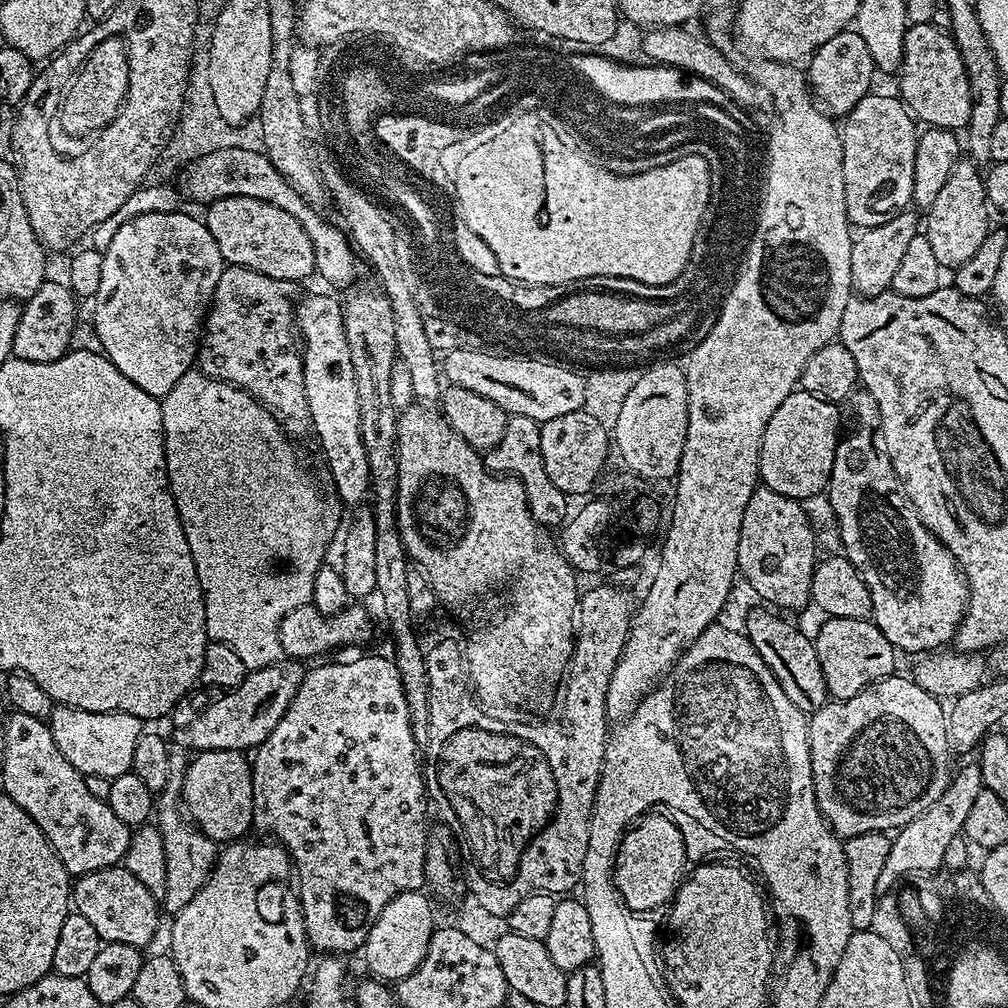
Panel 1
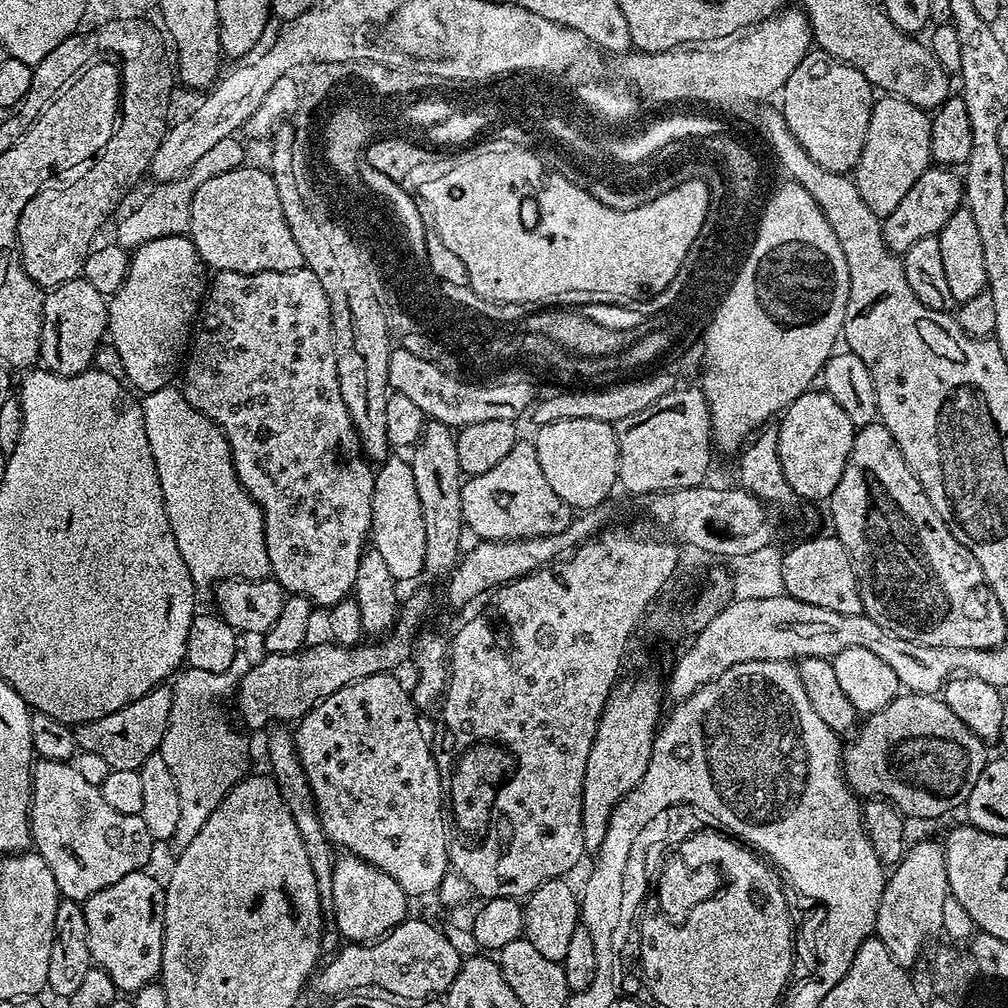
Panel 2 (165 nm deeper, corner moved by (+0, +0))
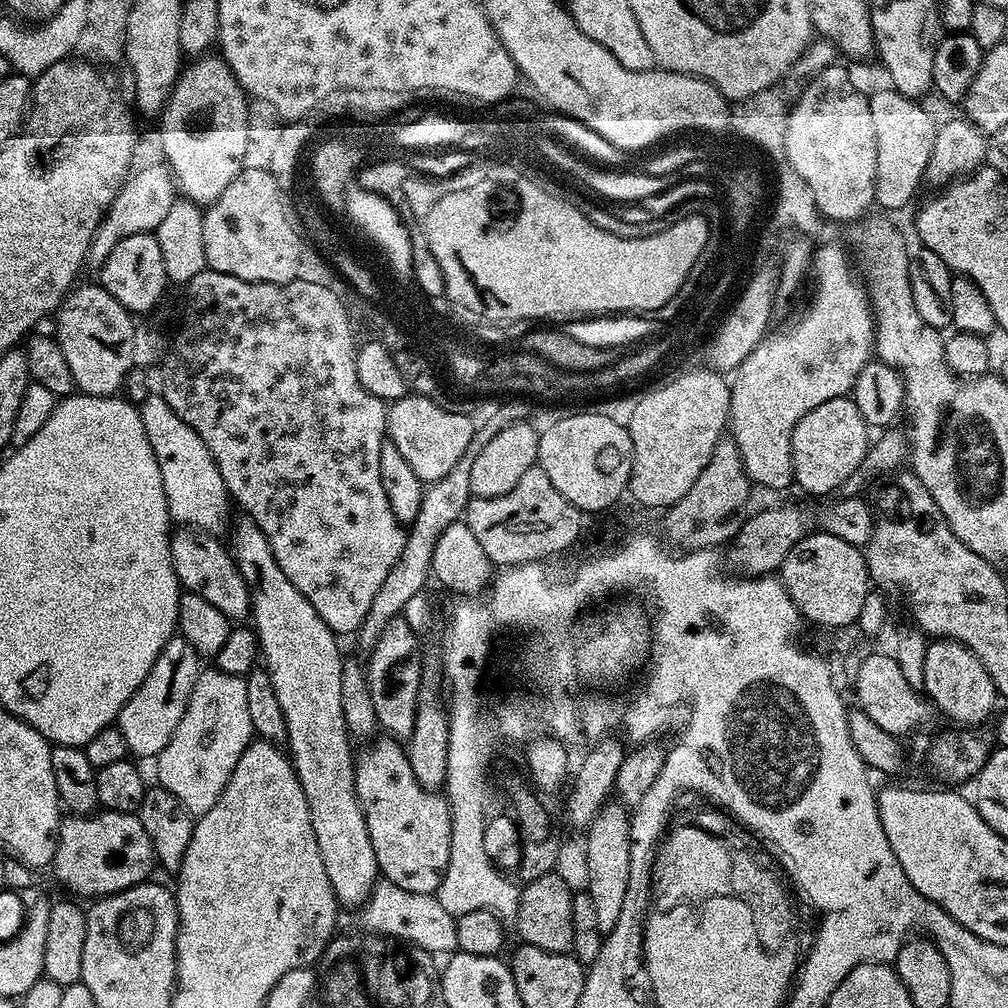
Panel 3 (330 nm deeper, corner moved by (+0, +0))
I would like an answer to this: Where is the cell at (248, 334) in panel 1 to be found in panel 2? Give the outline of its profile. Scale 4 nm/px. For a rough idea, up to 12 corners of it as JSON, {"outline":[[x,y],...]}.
{"outline":[[306,267],[216,272],[182,368],[271,575],[353,595],[376,474]]}

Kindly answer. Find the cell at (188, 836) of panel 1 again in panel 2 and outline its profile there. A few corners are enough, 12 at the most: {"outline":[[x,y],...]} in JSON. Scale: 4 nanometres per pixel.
{"outline":[[250,660],[185,667],[159,751],[178,786],[177,849],[248,768],[220,703]]}

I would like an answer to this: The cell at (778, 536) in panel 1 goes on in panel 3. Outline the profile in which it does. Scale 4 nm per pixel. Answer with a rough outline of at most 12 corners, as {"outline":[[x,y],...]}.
{"outline":[[845,245],[813,251],[808,309],[731,373],[753,485],[793,487],[794,426],[848,396],[876,322]]}

